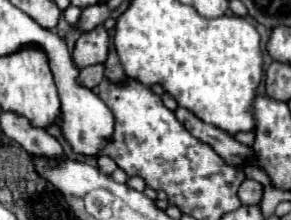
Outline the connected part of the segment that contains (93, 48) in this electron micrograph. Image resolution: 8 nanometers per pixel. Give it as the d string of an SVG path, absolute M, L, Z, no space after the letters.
M98 26L90 32L84 32L74 50L72 50L72 60L78 68L86 68L92 64L102 64L106 60L108 54L108 44L110 44L110 36L106 32L104 26Z

